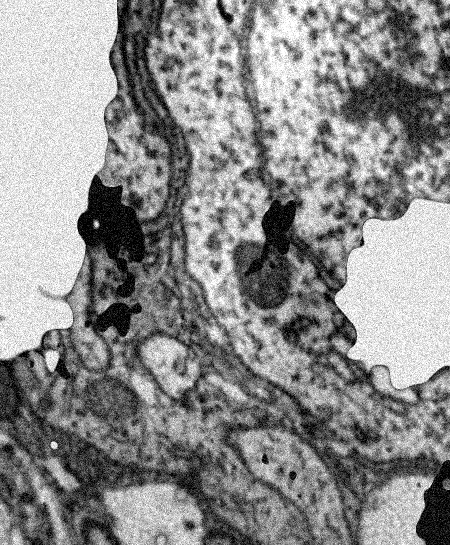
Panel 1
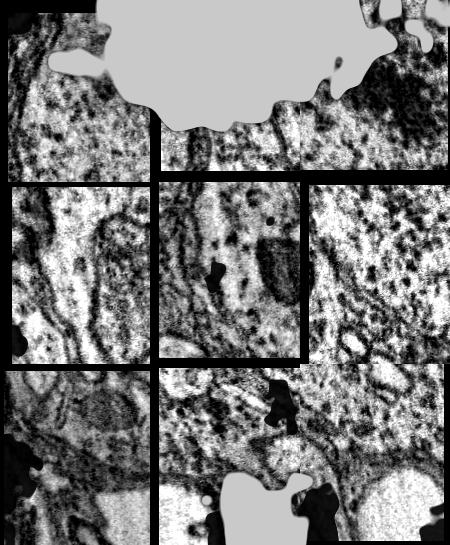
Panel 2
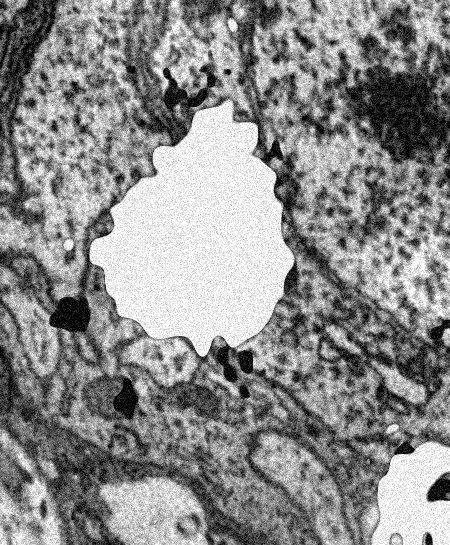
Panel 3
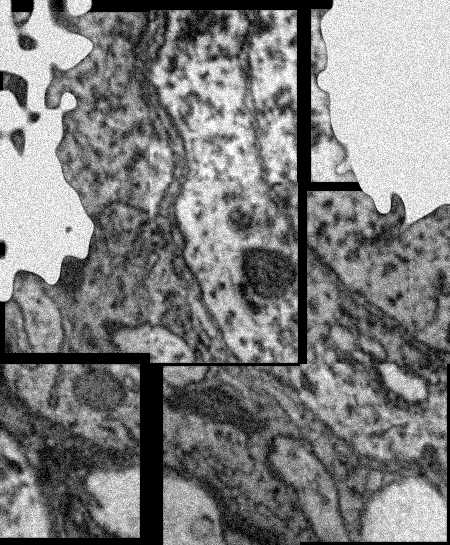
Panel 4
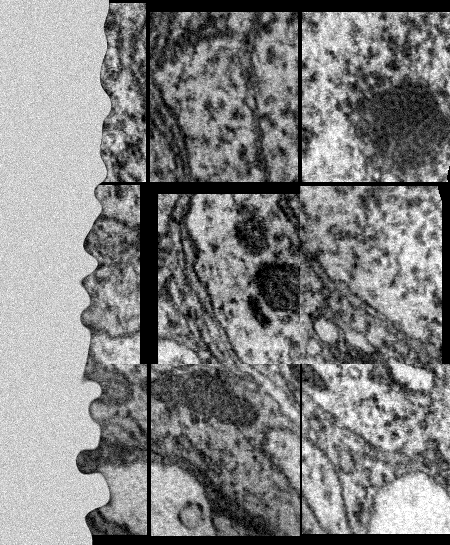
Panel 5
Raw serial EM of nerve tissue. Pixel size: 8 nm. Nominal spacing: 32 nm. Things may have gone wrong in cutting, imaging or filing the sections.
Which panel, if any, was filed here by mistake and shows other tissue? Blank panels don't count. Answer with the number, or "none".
none

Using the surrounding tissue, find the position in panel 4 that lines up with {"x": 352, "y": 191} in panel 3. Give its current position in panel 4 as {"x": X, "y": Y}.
{"x": 359, "y": 200}

